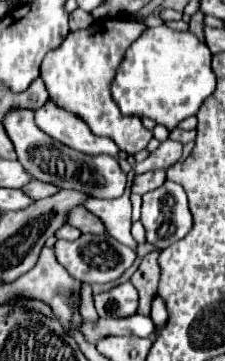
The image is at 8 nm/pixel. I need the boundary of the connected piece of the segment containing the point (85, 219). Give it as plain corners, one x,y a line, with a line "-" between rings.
78,207
76,211
72,211
72,215
68,215
68,223
78,227
82,233
94,233
94,235
106,233
106,225
102,223
102,219
98,219
86,207

